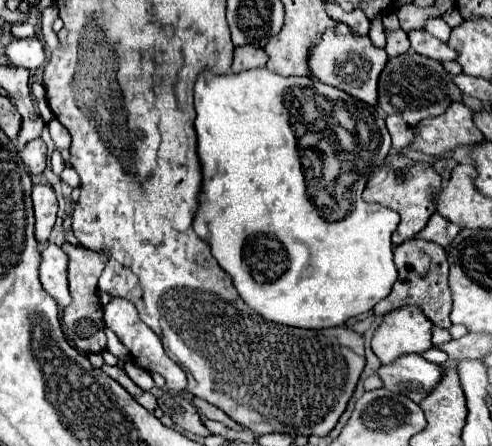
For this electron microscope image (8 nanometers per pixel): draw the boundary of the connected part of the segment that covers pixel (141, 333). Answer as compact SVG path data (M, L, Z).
M113 297L111 303L103 307L103 311L105 311L103 321L115 331L115 335L117 335L117 337L121 339L121 343L129 349L129 353L133 355L133 359L135 359L135 363L137 363L139 367L143 367L145 371L155 371L155 373L159 373L159 375L167 381L167 389L169 389L169 391L177 391L177 393L179 393L179 391L185 391L185 387L187 387L187 375L185 375L185 371L183 371L181 367L177 367L177 363L173 363L173 361L167 357L161 339L139 319L139 313L137 313L135 305L133 305L129 299Z

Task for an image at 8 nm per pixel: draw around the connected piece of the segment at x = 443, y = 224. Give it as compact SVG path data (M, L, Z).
M435 213L435 215L429 219L429 223L425 225L425 229L423 229L417 237L429 239L429 241L433 241L433 243L439 243L439 245L447 247L447 245L457 237L459 231L461 231L461 229L459 229L457 225L453 225L451 221L447 221L447 219L441 217L439 213Z

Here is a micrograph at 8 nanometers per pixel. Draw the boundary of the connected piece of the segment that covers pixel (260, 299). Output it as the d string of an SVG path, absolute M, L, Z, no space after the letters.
M205 69L199 73L194 85L194 107L197 111L194 126L197 139L199 139L199 159L201 159L201 167L205 173L205 193L201 193L201 197L199 197L201 205L195 215L193 229L203 241L207 241L211 245L213 257L231 275L233 285L239 291L241 299L249 307L253 307L261 317L281 323L281 325L303 327L303 329L337 327L337 325L345 325L345 321L351 317L357 317L357 315L373 309L381 299L385 299L389 295L393 283L397 281L397 267L393 263L391 235L399 225L399 215L385 205L377 205L377 203L373 205L373 203L365 203L361 199L361 194L368 181L368 177L364 177L364 175L361 175L352 187L354 210L356 205L357 211L353 211L353 205L351 205L351 213L345 219L332 222L317 215L317 209L313 207L313 203L309 203L309 197L307 197L305 175L301 169L299 141L297 141L297 135L293 135L293 127L289 127L289 115L285 115L285 91L289 91L289 87L295 87L295 77L281 77L267 69L247 69L241 73L225 73L225 75L217 75L217 73Z

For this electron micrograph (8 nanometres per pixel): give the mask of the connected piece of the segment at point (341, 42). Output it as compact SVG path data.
M339 23L337 31L325 31L321 43L315 47L315 51L311 51L309 59L309 69L321 83L333 85L371 107L377 105L377 81L389 57L383 49L373 47L369 37L359 37L353 29Z

